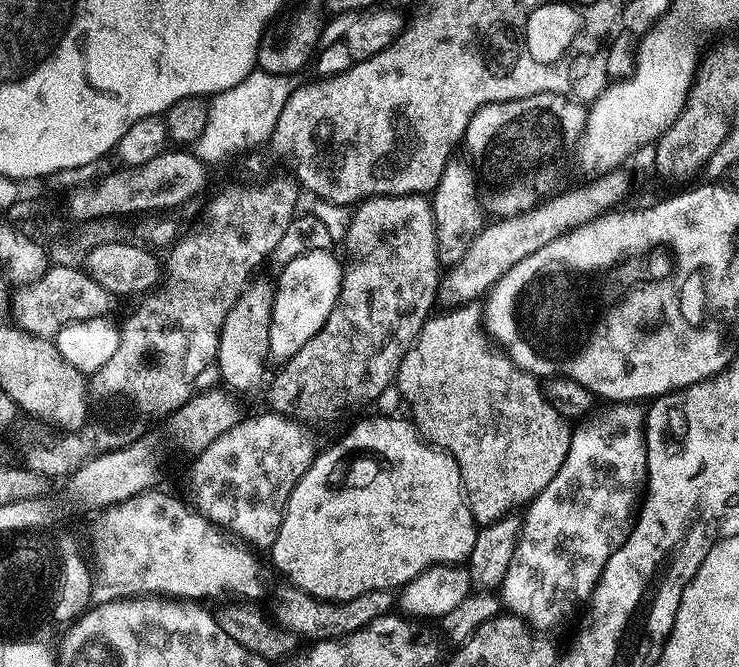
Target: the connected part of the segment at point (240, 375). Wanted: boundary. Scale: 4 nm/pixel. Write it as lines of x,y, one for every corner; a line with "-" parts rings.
252,278
230,314
226,314
226,322
222,322
214,364
217,369
220,367
221,378
232,388
252,388
264,372
264,359
270,356
270,318
275,297
276,285
271,279

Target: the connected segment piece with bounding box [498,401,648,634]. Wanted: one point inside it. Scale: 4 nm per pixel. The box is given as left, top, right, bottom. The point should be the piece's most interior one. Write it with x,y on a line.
571,530

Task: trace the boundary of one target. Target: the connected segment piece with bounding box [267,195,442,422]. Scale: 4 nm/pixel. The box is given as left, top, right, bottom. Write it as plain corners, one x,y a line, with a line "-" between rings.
423,195
374,196
371,200
357,203
350,218
346,247
352,251
352,256
356,261
350,266
347,265
344,282
336,299
336,305
334,310
330,310
330,318
326,318
322,330
318,330
318,334
314,334
314,338
310,338
310,342
306,342
306,346
302,346
302,350
298,350
296,356
291,356
289,360
283,361
281,368
284,369
273,378
272,385
268,388
267,404
267,407
273,412
278,411
279,408
340,408
336,412
328,412
326,422
342,422
349,416
353,415
352,417
355,417
360,414
355,414
355,412
360,412
367,404
374,403
387,390
388,384
390,388
390,385
395,381
396,375
398,375
402,366
402,358
418,338
422,326
427,322
430,313
433,311
432,303
434,305
437,303
442,265
436,259
436,223
432,217
432,205

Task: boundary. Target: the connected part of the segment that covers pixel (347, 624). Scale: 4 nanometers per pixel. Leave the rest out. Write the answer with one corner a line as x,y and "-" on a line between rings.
287,586
288,588
280,588
276,592
276,597
272,600
272,612
270,608
270,616
276,624
284,628
287,632
292,632
298,638
309,636
309,641
318,640
337,640
346,634
354,634
354,630
360,630
362,626
366,626
370,622
374,622
374,618
389,615
391,606
394,604
394,596
391,591
383,592
374,589
373,592
367,592
356,598
349,600
317,600
315,596
304,592
295,586

